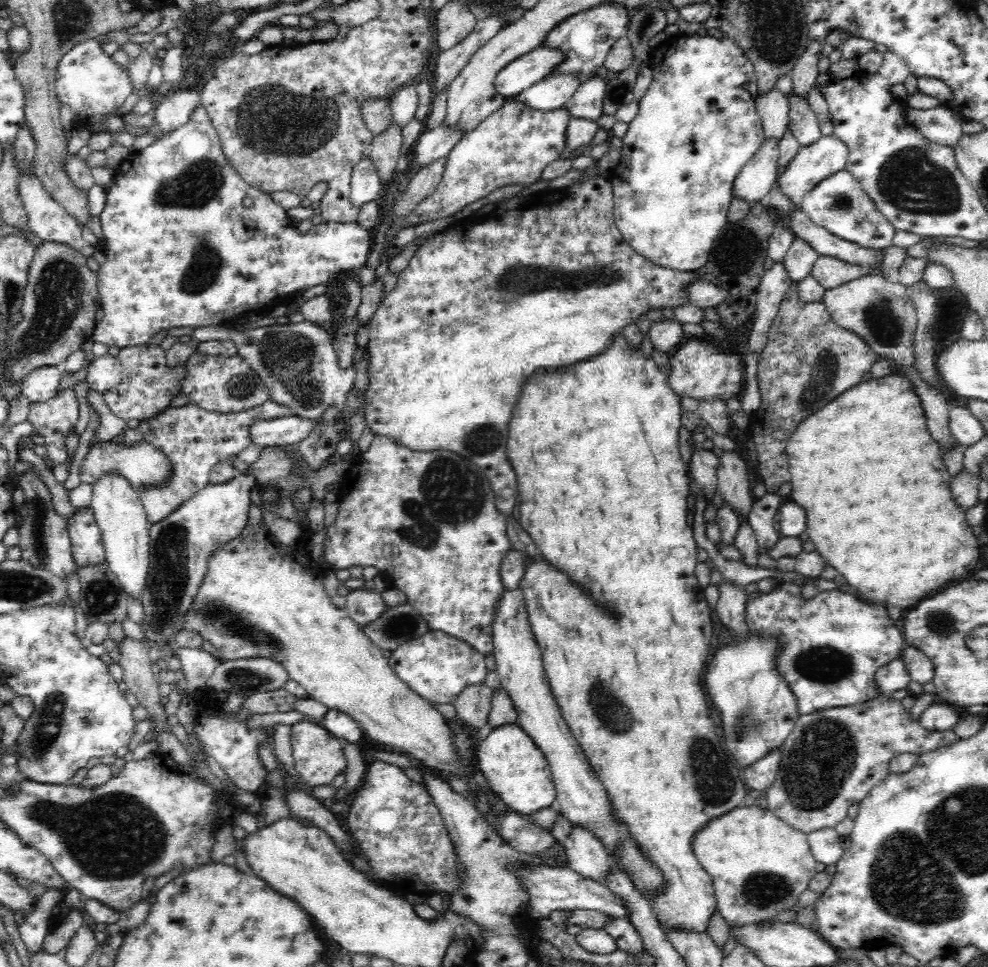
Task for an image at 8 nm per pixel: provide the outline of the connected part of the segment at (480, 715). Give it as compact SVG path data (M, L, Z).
M485 684L467 686L453 704L462 724L478 731L488 724L493 690Z

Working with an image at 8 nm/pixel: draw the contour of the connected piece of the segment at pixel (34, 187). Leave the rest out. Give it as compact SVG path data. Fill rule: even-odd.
M20 175L20 198L24 202L26 212L28 212L29 230L34 232L42 238L42 240L49 240L50 242L57 242L58 244L65 244L71 246L74 250L82 250L87 244L82 237L82 226L78 219L71 214L68 214L60 203L56 202L42 186L40 179L34 175Z

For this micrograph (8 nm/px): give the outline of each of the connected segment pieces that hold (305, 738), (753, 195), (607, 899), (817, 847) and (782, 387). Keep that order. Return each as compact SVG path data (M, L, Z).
M304 719L291 725L290 742L294 766L306 784L313 787L331 785L338 775L346 774L345 750L338 739L320 723Z
M776 141L762 144L732 182L732 196L749 203L762 202L778 175L779 147Z
M520 867L517 870L519 881L525 885L531 896L529 915L534 920L544 919L550 916L554 910L594 910L602 911L610 917L628 919L629 910L626 908L625 900L616 896L606 886L584 878L568 867Z
M831 828L808 833L807 839L815 862L824 866L835 865L845 850L842 847L841 837Z
M792 287L788 289L757 364L761 405L749 417L748 432L757 448L759 472L768 494L778 496L779 488L790 480L786 449L798 422L862 382L862 373L878 358L862 337L832 321L822 301L804 302Z

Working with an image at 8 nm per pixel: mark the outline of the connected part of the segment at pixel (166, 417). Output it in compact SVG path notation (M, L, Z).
M268 401L260 406L239 413L222 414L208 412L190 402L183 406L168 407L156 416L131 424L125 429L123 440L134 444L138 440L149 442L155 448L161 448L172 461L174 478L162 488L140 490L139 500L148 516L149 525L157 524L169 516L178 506L190 500L190 497L209 486L209 475L218 460L226 460L242 452L250 443L249 428L260 419L273 419L294 416L295 410L289 406Z

